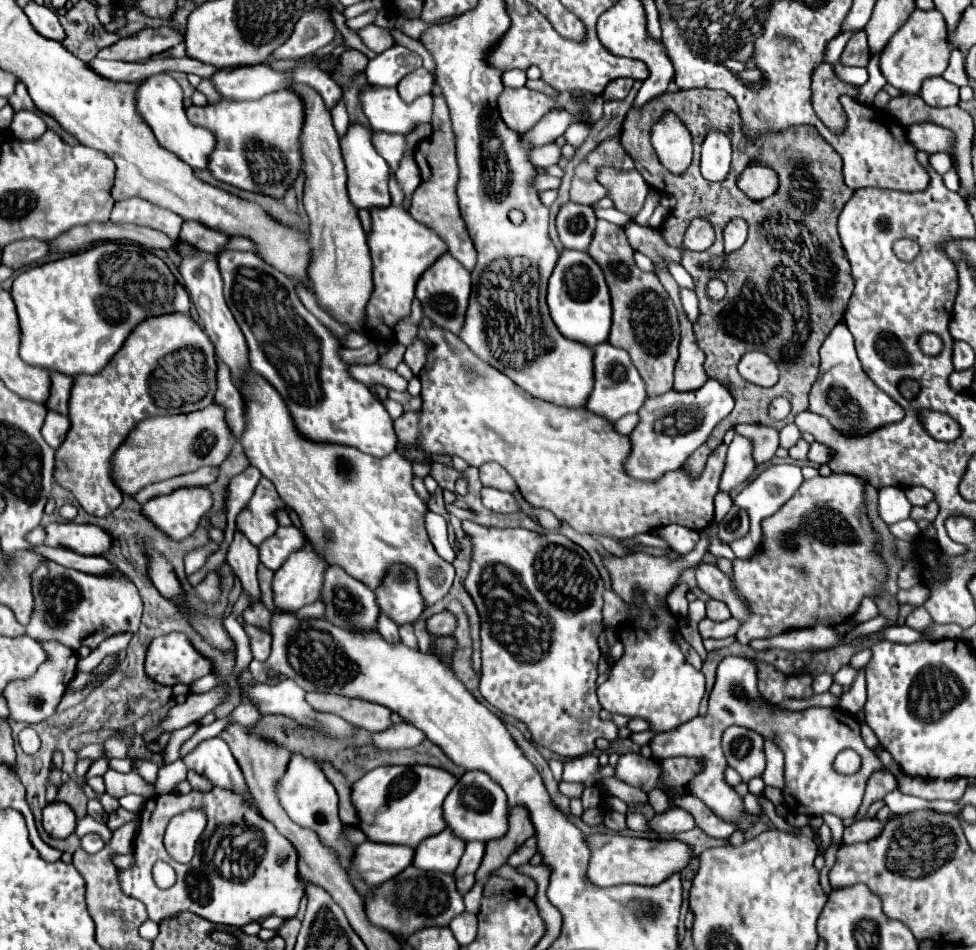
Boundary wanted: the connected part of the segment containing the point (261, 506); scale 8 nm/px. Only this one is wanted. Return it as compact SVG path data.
M261 478L253 493L249 504L237 516L237 530L245 534L255 546L259 546L265 538L273 536L279 528L275 518L278 509L285 510L288 506L277 494L272 482Z

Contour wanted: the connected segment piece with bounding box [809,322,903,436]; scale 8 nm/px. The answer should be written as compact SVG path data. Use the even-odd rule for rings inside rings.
M839 322L831 330L829 338L821 346L821 374L817 376L817 382L811 388L811 394L809 394L809 410L815 412L815 414L819 414L819 416L829 418L831 426L839 434L845 434L845 436L865 436L865 434L871 434L873 430L879 430L881 426L899 422L903 418L901 406L895 400L891 400L883 390L879 390L873 384L873 380L865 374L865 370L861 368L861 362L857 358L854 338L843 322ZM831 390L845 392L843 394L845 404L855 404L859 408L859 414L855 414L855 412L843 414L837 408L833 408L829 404L829 392Z

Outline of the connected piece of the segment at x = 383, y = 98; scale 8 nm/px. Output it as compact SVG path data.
M365 86L361 92L363 112L369 118L371 128L395 134L409 134L421 124L431 124L433 114L433 98L421 96L411 104L405 104L397 88L389 90L373 90L373 86Z

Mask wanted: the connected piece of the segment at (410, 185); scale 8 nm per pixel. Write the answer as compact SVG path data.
M403 158L401 164L399 164L399 170L395 172L403 192L405 192L405 200L409 202L411 200L411 194L415 192L415 188L419 186L421 182L421 174L419 174L419 168L415 164L413 158Z

